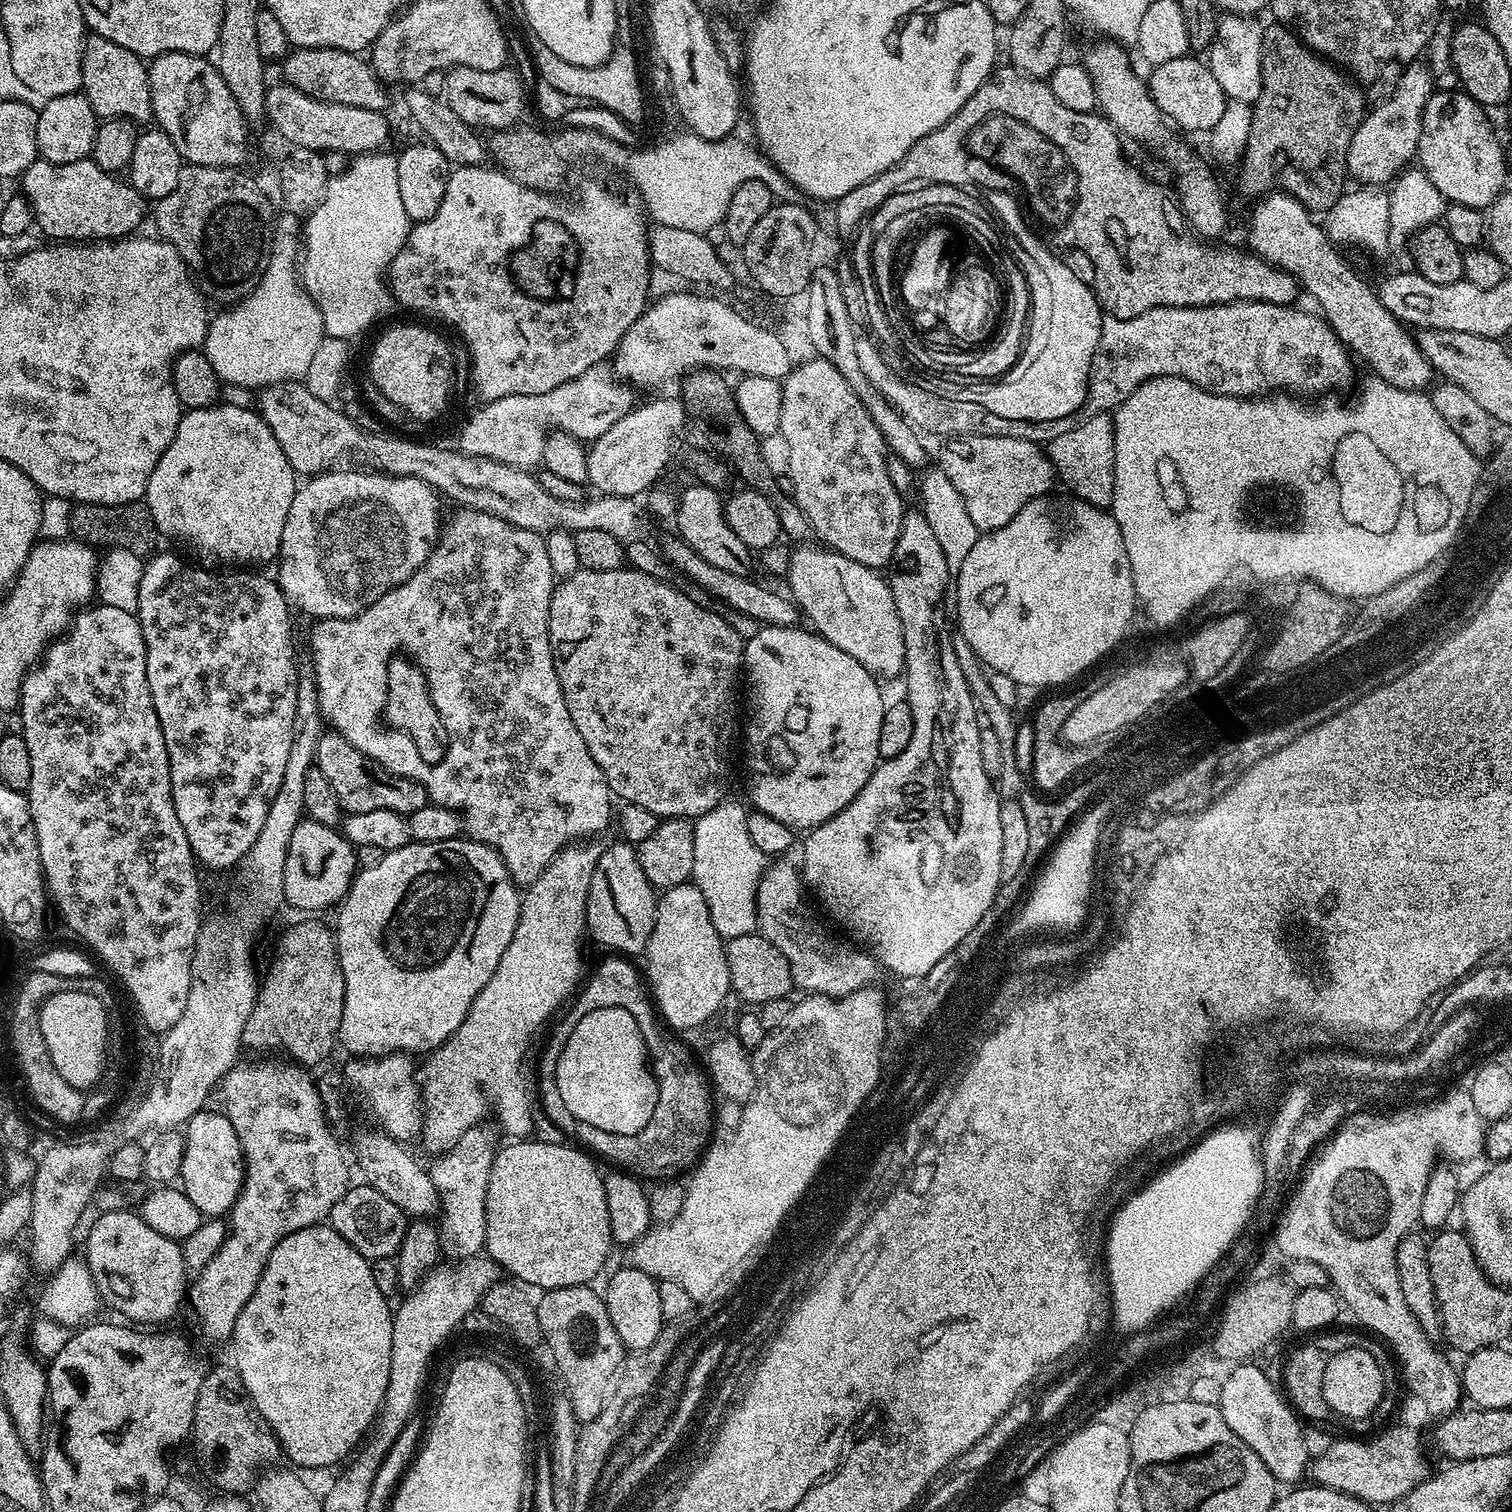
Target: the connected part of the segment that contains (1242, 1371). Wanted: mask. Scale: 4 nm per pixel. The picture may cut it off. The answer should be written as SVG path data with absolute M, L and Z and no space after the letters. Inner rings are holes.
M1252 1362L1240 1364L1225 1377L1218 1407L1222 1418L1226 1418L1226 1426L1230 1426L1230 1430L1234 1430L1234 1434L1238 1434L1238 1438L1242 1438L1242 1442L1246 1442L1246 1446L1250 1446L1250 1450L1254 1450L1258 1454L1258 1458L1262 1458L1262 1462L1266 1462L1272 1477L1281 1485L1292 1486L1303 1481L1300 1479L1306 1476L1310 1468L1308 1444L1304 1441L1303 1430L1300 1429L1302 1420L1282 1395L1281 1389L1277 1385L1276 1389L1272 1385L1271 1378L1262 1369L1255 1368L1254 1365L1255 1363Z

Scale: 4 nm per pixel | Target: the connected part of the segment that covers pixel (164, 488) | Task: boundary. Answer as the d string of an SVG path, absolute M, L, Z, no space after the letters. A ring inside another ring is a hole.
M217 402L211 408L190 408L181 415L178 430L174 434L170 446L166 446L166 454L162 454L162 458L158 458L158 466L154 466L154 474L150 474L146 503L156 523L157 533L161 537L169 536L170 539L185 544L200 559L197 561L203 562L205 565L260 566L256 564L268 564L271 560L273 563L280 554L282 530L286 526L286 514L290 514L290 502L294 502L298 477L290 466L290 462L286 462L286 454L282 454L282 446L278 442L278 438L274 438L270 426L259 411L252 409L251 412L248 408L239 408L236 404L224 403Z

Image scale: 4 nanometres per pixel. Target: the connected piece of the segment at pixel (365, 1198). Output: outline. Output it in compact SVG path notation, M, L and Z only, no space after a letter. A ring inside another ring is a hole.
M368 1183L359 1184L350 1187L348 1192L338 1199L331 1213L330 1227L342 1234L342 1238L346 1238L346 1242L350 1242L350 1246L354 1246L354 1250L358 1250L358 1254L365 1256L369 1262L395 1257L408 1229L409 1217Z

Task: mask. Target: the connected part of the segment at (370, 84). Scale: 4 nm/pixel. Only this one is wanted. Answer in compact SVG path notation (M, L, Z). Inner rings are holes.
M296 48L284 56L282 66L284 66L283 79L290 86L302 90L302 94L313 96L316 100L334 102L342 106L358 106L375 112L384 112L387 109L389 89L384 81L376 76L376 71L363 55L337 48Z

